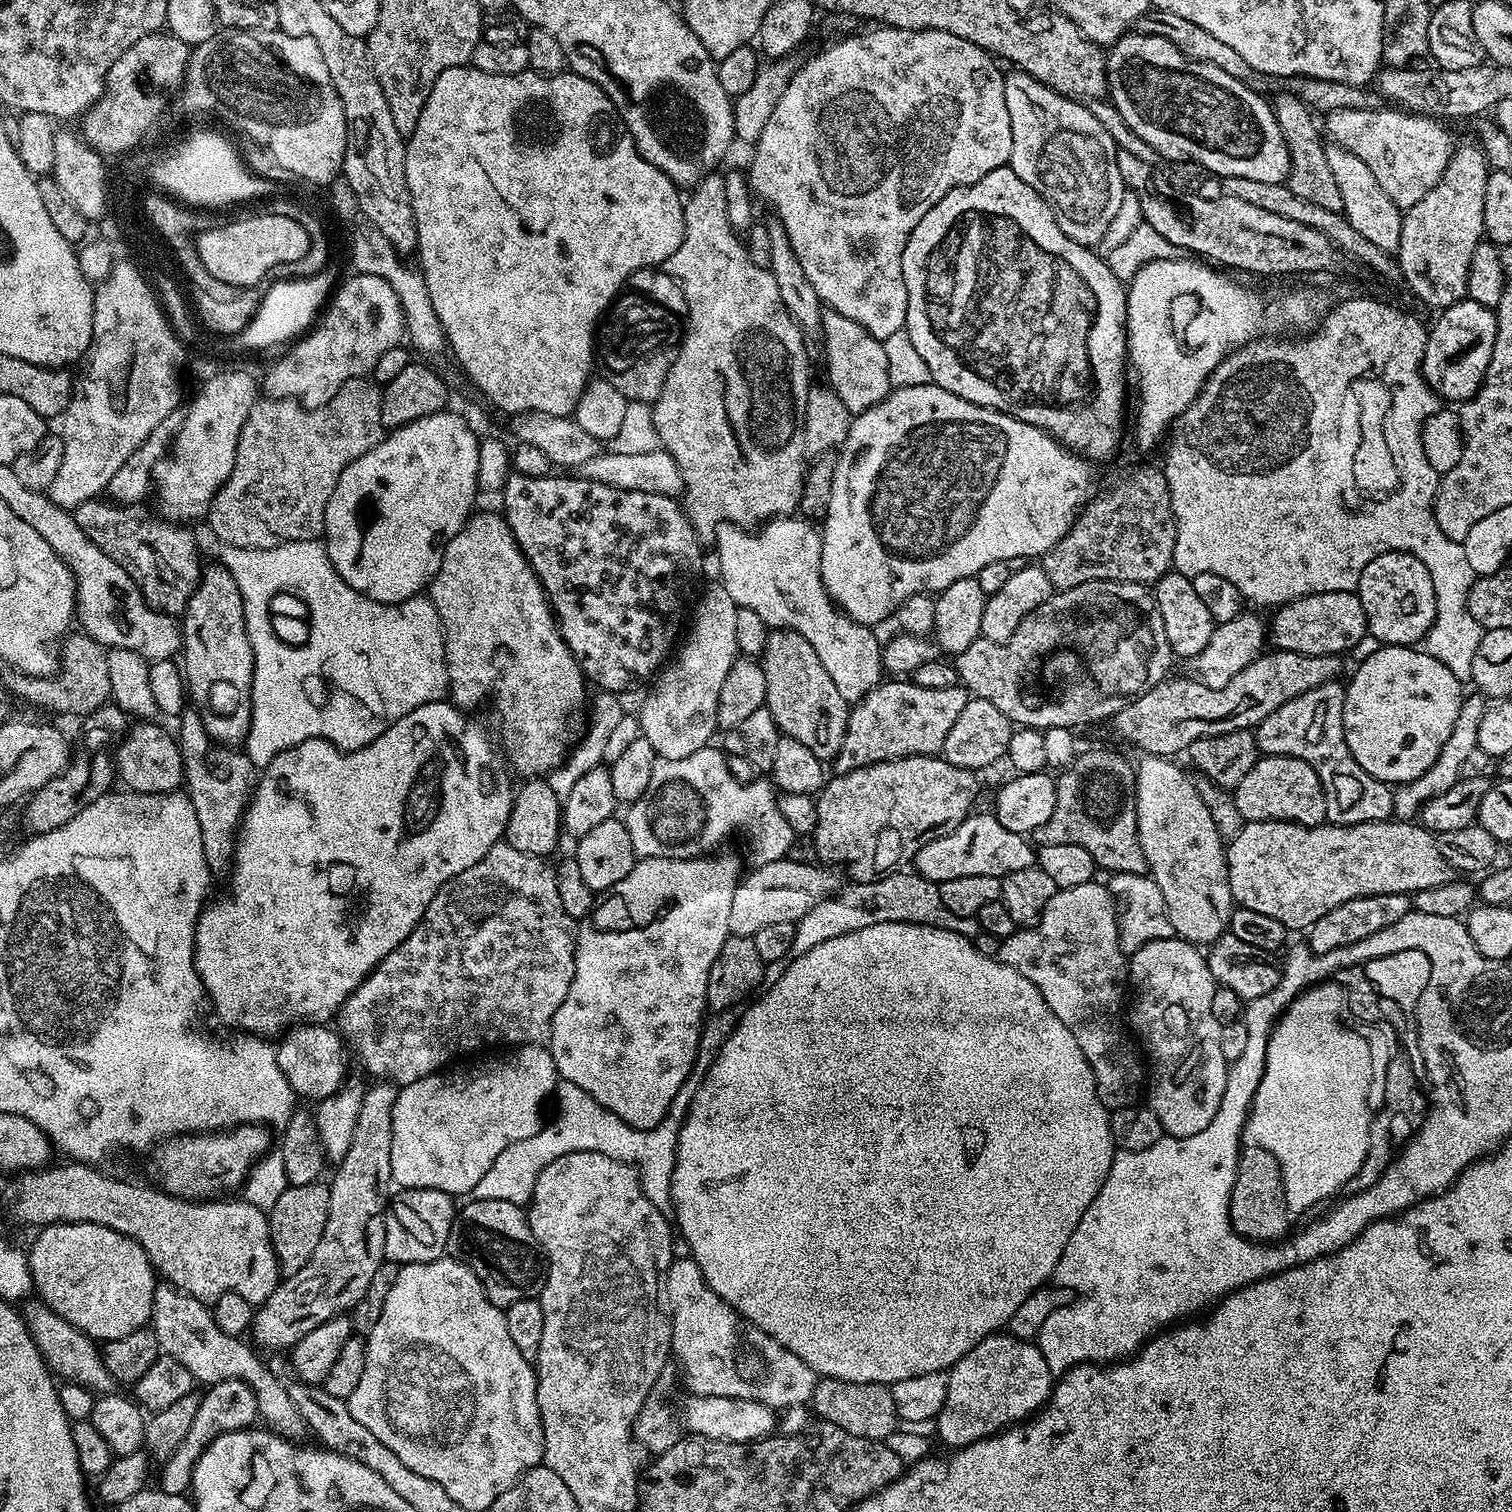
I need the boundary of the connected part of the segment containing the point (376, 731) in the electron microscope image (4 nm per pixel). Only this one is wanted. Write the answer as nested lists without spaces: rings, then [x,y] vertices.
[[[209,535],[208,544],[212,547],[213,557],[230,570],[234,582],[238,582],[238,590],[244,599],[244,621],[250,638],[250,646],[254,650],[254,678],[252,679],[252,721],[248,727],[246,741],[247,751],[253,764],[263,766],[269,764],[279,752],[298,746],[298,742],[306,742],[310,738],[329,740],[343,752],[353,752],[364,748],[374,738],[378,738],[398,718],[410,714],[410,710],[418,710],[418,706],[433,704],[436,700],[444,700],[449,695],[448,671],[444,661],[444,628],[440,624],[438,610],[432,605],[427,595],[411,596],[401,604],[383,604],[374,602],[358,590],[354,590],[334,570],[328,557],[328,549],[319,539],[285,540],[283,544],[275,544],[273,548],[243,548],[224,544],[217,536]]]

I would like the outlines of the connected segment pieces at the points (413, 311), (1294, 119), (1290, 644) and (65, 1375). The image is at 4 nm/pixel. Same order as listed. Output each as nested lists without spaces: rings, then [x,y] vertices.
[[[362,224],[356,230],[349,254],[354,266],[353,271],[358,274],[372,274],[374,277],[384,278],[390,282],[395,292],[400,293],[401,304],[404,307],[405,331],[409,345],[417,352],[434,354],[444,350],[444,328],[438,322],[437,315],[425,290],[423,277],[415,270],[408,270],[401,262],[401,255],[392,243],[383,237],[382,232],[369,224]]]
[[[1283,90],[1275,93],[1270,103],[1291,156],[1291,170],[1288,171],[1286,181],[1288,188],[1297,194],[1298,198],[1303,198],[1314,206],[1342,212],[1342,194],[1339,193],[1338,182],[1335,181],[1326,159],[1325,145],[1319,140],[1320,134],[1312,110],[1296,95]]]
[[[1327,592],[1326,594],[1310,594],[1300,596],[1297,600],[1289,600],[1275,609],[1276,617],[1270,620],[1270,640],[1282,652],[1298,654],[1314,654],[1315,656],[1340,656],[1347,648],[1352,648],[1360,639],[1368,636],[1366,610],[1362,610],[1362,602],[1356,592]]]
[[[39,1298],[29,1299],[24,1306],[25,1308],[22,1308],[24,1325],[28,1327],[28,1332],[34,1338],[36,1348],[48,1363],[49,1369],[61,1381],[81,1384],[94,1394],[108,1394],[117,1387],[116,1379],[112,1377],[110,1370],[106,1370],[97,1341],[87,1336],[85,1332],[78,1331],[74,1325],[66,1322],[58,1314],[54,1314],[54,1310],[47,1308]]]

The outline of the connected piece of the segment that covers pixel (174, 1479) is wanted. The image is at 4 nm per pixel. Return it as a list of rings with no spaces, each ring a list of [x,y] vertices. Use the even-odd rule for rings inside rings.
[[[223,1380],[211,1385],[208,1393],[200,1396],[198,1414],[194,1414],[194,1422],[190,1422],[190,1430],[186,1430],[186,1438],[174,1450],[174,1454],[168,1460],[163,1461],[164,1473],[160,1476],[159,1487],[170,1494],[185,1495],[191,1489],[194,1466],[198,1458],[218,1438],[227,1432],[237,1432],[243,1428],[251,1428],[257,1423],[256,1399],[254,1390],[246,1386],[241,1380]]]

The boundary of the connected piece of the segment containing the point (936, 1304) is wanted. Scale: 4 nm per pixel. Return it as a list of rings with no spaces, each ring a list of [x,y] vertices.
[[[878,922],[852,933],[839,934],[826,942],[818,942],[810,950],[797,955],[787,965],[785,972],[771,981],[772,989],[761,1000],[756,1000],[738,1016],[738,1023],[726,1038],[726,1042],[715,1053],[712,1065],[704,1072],[704,1081],[700,1089],[692,1094],[692,1104],[678,1134],[676,1161],[670,1182],[672,1195],[671,1211],[676,1211],[674,1224],[678,1236],[688,1243],[690,1259],[699,1266],[710,1290],[718,1294],[740,1315],[741,1320],[749,1320],[758,1330],[773,1336],[790,1354],[798,1354],[806,1366],[814,1369],[817,1377],[845,1379],[846,1382],[874,1382],[875,1384],[893,1385],[918,1374],[942,1372],[952,1367],[982,1342],[982,1338],[991,1336],[1003,1329],[1010,1322],[1014,1310],[1026,1302],[1026,1298],[1035,1290],[1043,1288],[1053,1279],[1058,1258],[1074,1234],[1074,1226],[1082,1218],[1086,1206],[1094,1202],[1106,1174],[1110,1174],[1112,1160],[1118,1151],[1112,1140],[1110,1130],[1110,1112],[1098,1098],[1094,1082],[1094,1070],[1086,1062],[1086,1054],[1078,1047],[1078,1042],[1065,1024],[1058,1019],[1058,1014],[1046,1006],[1046,998],[1038,994],[1038,986],[1030,978],[1022,978],[1018,970],[1006,966],[997,957],[982,954],[969,937],[954,930],[942,930],[929,924],[911,924],[910,922]]]

